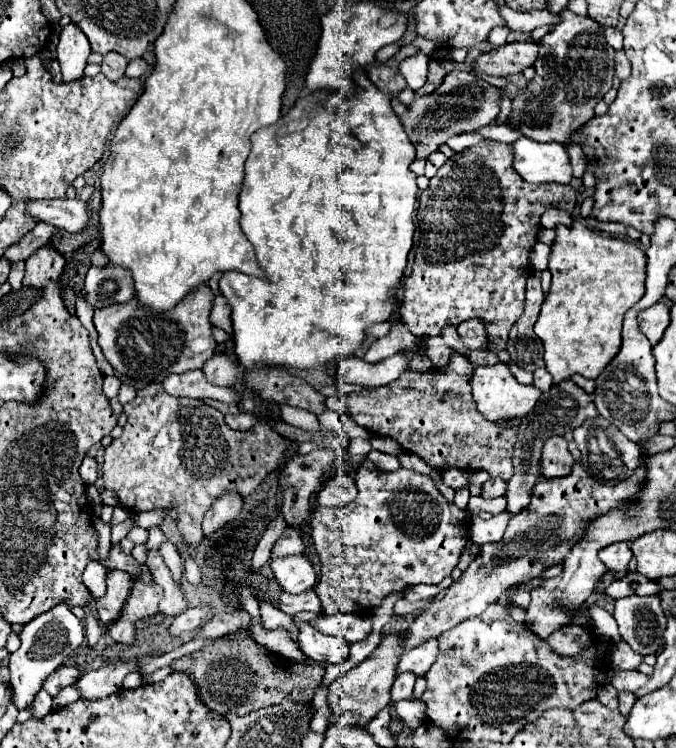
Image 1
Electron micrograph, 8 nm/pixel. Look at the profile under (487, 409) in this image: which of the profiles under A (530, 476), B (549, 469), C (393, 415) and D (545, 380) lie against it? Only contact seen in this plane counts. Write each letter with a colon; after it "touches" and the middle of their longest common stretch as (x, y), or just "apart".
A: touches (532, 407)
B: apart
C: touches (475, 402)
D: touches (537, 388)

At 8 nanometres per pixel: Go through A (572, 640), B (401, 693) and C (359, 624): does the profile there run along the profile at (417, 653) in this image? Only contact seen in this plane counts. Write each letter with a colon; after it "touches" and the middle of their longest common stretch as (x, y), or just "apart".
A: apart
B: touches (408, 671)
C: apart

